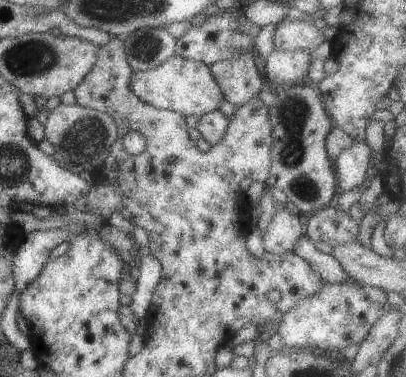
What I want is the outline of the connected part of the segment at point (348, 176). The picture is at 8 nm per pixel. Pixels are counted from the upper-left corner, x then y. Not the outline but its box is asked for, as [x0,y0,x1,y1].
[335,140,371,194]

